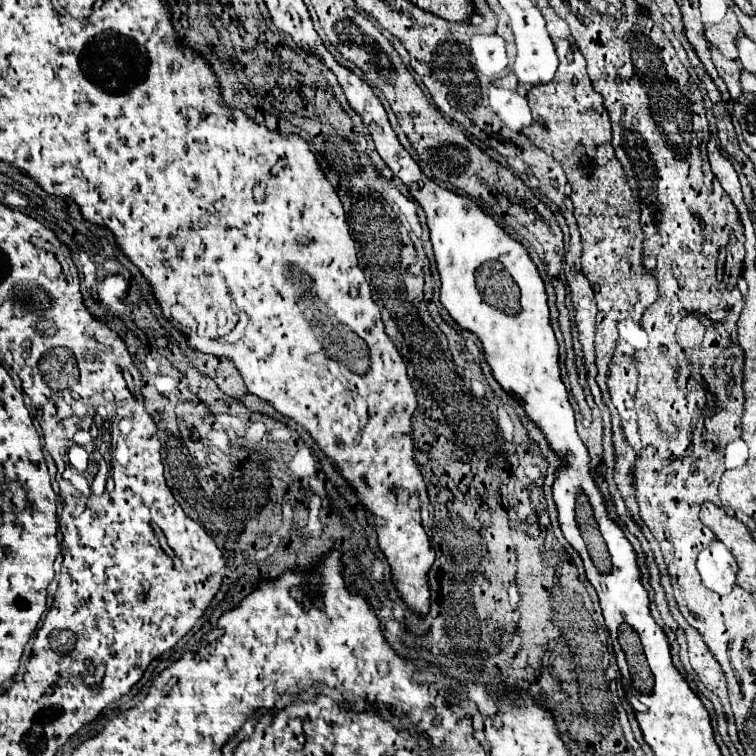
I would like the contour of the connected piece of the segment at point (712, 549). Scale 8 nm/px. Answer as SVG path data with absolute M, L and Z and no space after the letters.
M713 540L705 550L699 552L697 570L703 584L721 596L729 594L735 586L737 562L733 554L719 544L719 540Z

